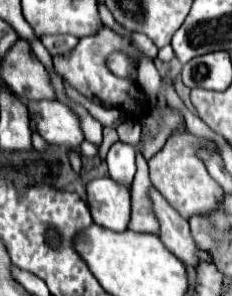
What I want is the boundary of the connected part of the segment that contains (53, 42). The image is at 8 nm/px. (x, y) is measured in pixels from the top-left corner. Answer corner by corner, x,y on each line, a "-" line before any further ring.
45,35
41,39
41,43
45,45
45,49
51,53
51,55
61,55
61,53
67,53
71,51
75,45
77,45
77,37
73,35

